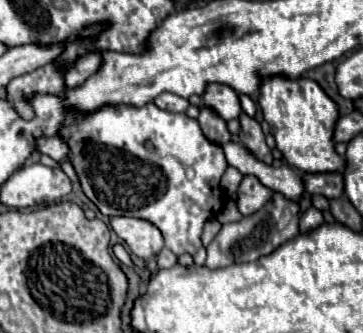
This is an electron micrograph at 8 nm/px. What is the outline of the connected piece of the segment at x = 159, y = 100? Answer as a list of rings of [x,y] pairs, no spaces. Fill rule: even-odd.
[[[163,92],[161,96],[155,98],[155,104],[163,110],[169,110],[169,112],[185,112],[189,102],[177,94],[171,94],[171,92]]]

